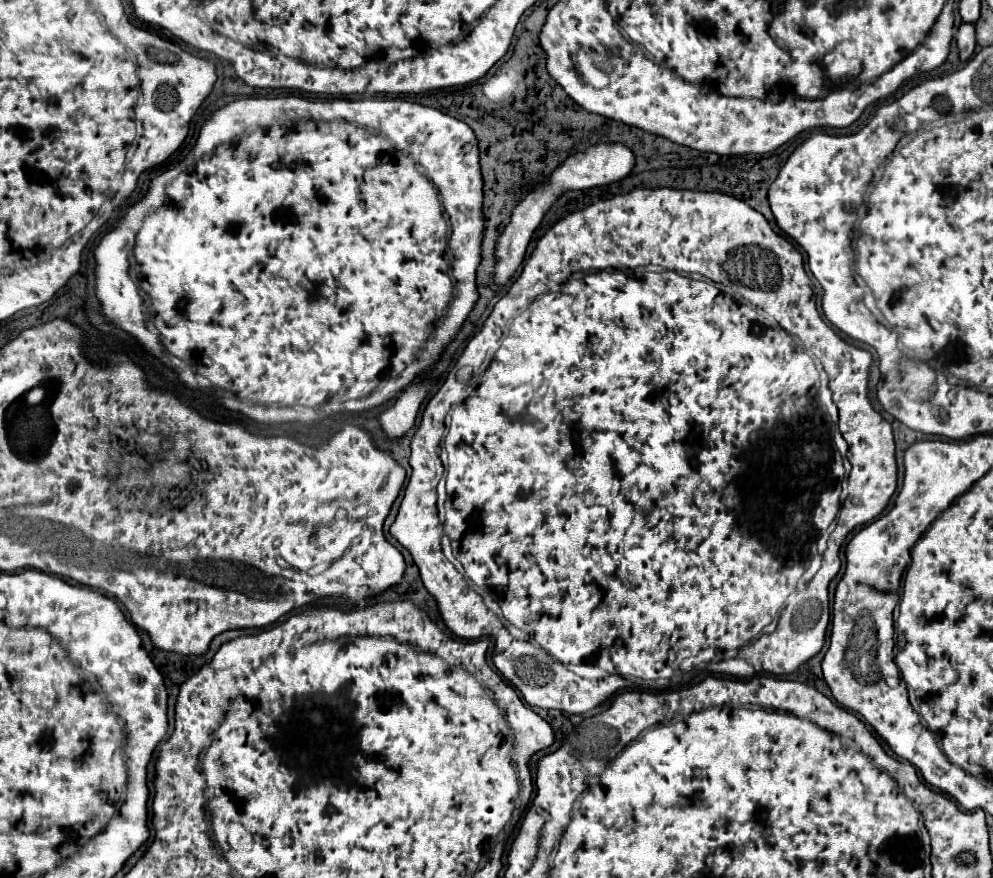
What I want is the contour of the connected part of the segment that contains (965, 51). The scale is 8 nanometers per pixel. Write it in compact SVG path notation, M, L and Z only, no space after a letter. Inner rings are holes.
M962 24L958 28L956 44L958 44L958 50L960 50L960 60L968 60L972 56L972 52L974 52L974 46L976 46L974 24Z

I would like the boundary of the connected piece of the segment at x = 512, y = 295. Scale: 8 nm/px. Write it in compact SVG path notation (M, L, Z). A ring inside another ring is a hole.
M636 188L628 194L594 202L556 222L538 240L532 256L522 266L522 274L496 302L482 330L468 342L442 388L426 404L422 422L410 442L412 474L404 488L404 500L398 516L390 526L390 534L412 554L420 570L420 578L426 590L436 598L440 616L448 630L464 640L490 638L494 642L494 666L530 706L584 714L602 704L614 692L630 686L630 682L620 678L620 674L634 674L634 679L642 680L680 678L680 672L686 676L697 665L710 673L736 678L752 678L760 672L772 676L790 674L800 664L816 656L824 646L826 626L831 617L828 584L840 570L838 554L844 538L856 526L874 520L888 506L896 490L898 476L892 426L872 408L868 400L870 364L870 352L844 342L820 318L816 304L812 304L810 278L804 272L802 254L788 238L774 234L766 218L744 200L722 192ZM736 292L747 301L740 302L734 298ZM814 396L818 396L820 404L814 404ZM822 406L826 408L828 420L839 420L840 414L840 432L848 442L848 460L852 462L848 498L840 501L842 508L838 508L834 516L834 520L838 517L836 530L832 530L832 522L828 518L812 518L820 496L826 490L832 490L834 484L830 474L832 440L824 436ZM764 442L768 442L768 458L772 458L772 462L758 464L762 462ZM442 534L448 534L454 556L463 567L454 568L444 558L440 548ZM468 582L490 590L501 613L488 610L482 596L476 594ZM568 664L590 664L606 670L608 676L602 680L588 680L570 672L566 668Z

